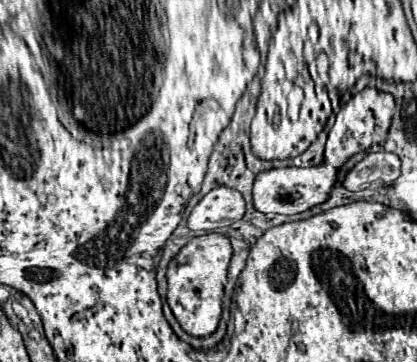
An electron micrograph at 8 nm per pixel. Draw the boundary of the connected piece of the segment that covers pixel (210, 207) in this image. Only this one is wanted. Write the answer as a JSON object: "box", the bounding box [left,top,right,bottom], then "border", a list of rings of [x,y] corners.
{"box":[188,187,246,231],"border":[[[230,187],[212,189],[190,213],[188,227],[192,231],[216,231],[240,221],[246,213],[246,201]]]}

